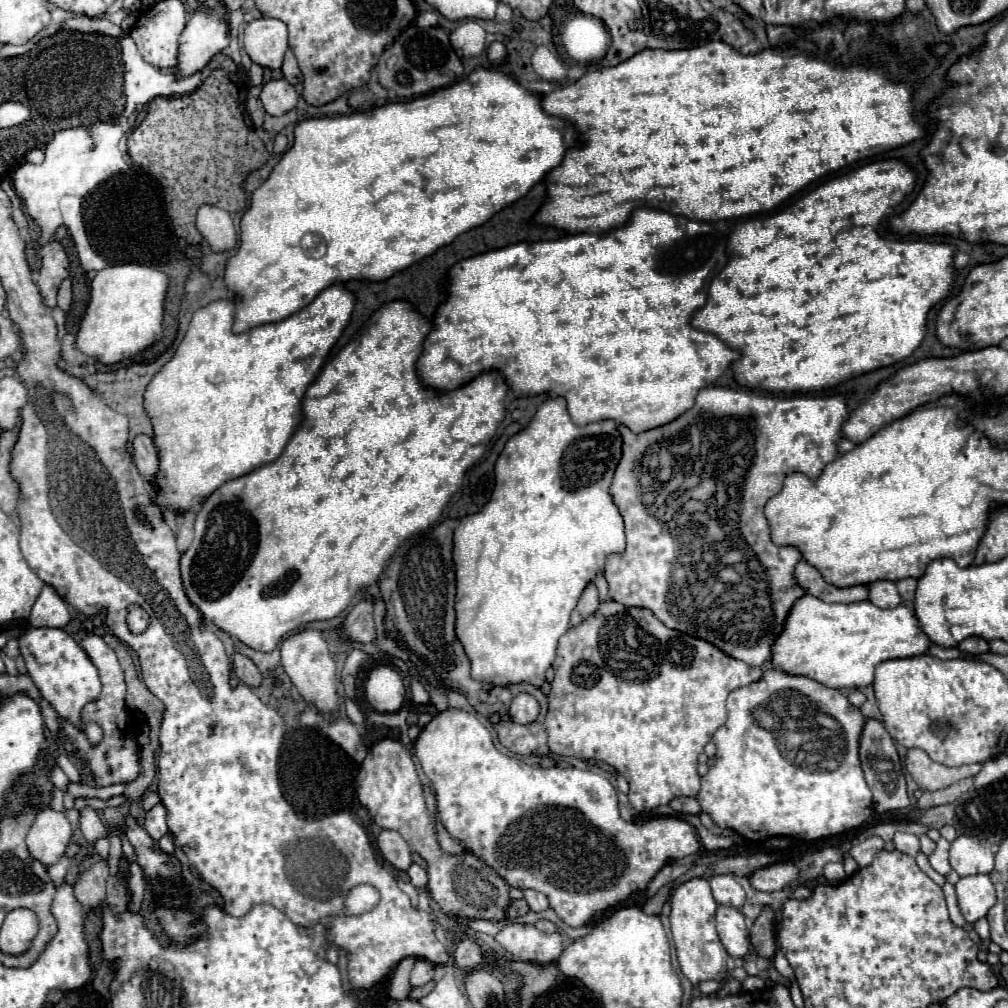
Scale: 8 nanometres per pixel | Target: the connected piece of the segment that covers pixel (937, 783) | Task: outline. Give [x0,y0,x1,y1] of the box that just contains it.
[904,748,982,790]

